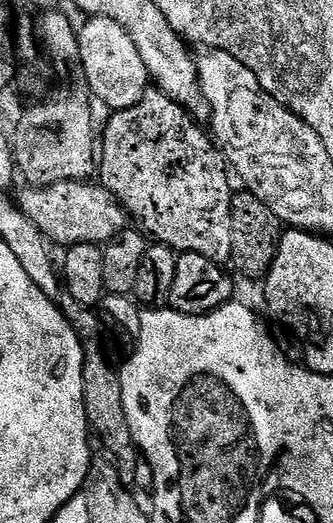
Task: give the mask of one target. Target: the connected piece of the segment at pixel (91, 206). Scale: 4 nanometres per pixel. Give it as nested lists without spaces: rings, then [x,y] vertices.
[[[62,178],[36,183],[17,192],[17,206],[57,246],[69,247],[81,242],[105,243],[125,228],[126,212],[119,198],[103,184]]]

